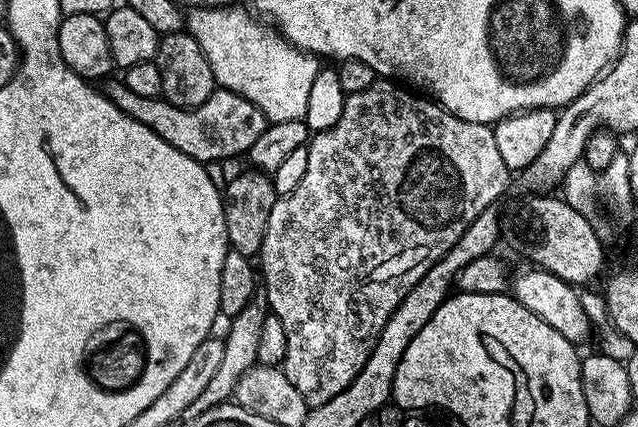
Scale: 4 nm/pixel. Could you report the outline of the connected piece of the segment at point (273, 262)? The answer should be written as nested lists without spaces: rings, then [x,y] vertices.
[[[378,78],[373,81],[371,86],[367,86],[367,90],[359,90],[358,92],[350,92],[345,97],[345,105],[343,106],[343,114],[339,114],[339,122],[335,122],[335,126],[331,126],[325,132],[318,132],[310,139],[307,147],[307,174],[303,174],[299,186],[295,186],[295,190],[291,190],[291,194],[280,197],[275,202],[275,206],[271,210],[271,218],[267,218],[267,234],[263,238],[263,246],[259,253],[259,276],[263,281],[263,291],[265,297],[269,299],[269,311],[274,316],[278,316],[283,322],[283,330],[287,330],[287,354],[283,365],[284,372],[291,384],[299,390],[299,394],[303,396],[309,406],[314,404],[322,404],[331,398],[335,398],[335,394],[339,394],[343,390],[347,390],[347,386],[351,386],[351,382],[359,374],[359,370],[363,370],[363,366],[367,362],[367,358],[371,354],[371,350],[375,346],[375,342],[379,338],[379,334],[383,334],[383,326],[387,326],[387,322],[391,318],[391,314],[399,306],[399,302],[403,302],[403,298],[415,286],[415,282],[419,282],[419,278],[423,278],[423,274],[427,274],[427,270],[431,270],[431,266],[435,266],[435,262],[439,262],[447,254],[447,250],[451,250],[451,246],[455,246],[455,242],[459,242],[459,238],[467,230],[467,226],[471,226],[475,222],[475,218],[479,218],[481,212],[486,211],[493,203],[500,198],[505,192],[505,187],[509,184],[509,176],[511,169],[503,162],[503,157],[499,154],[499,149],[495,147],[495,138],[490,125],[480,124],[479,122],[467,122],[463,118],[459,118],[453,112],[449,112],[446,108],[441,107],[436,99],[426,98],[424,95],[418,94],[416,91],[410,90],[408,87],[402,86],[400,83],[394,82],[389,78]]]

